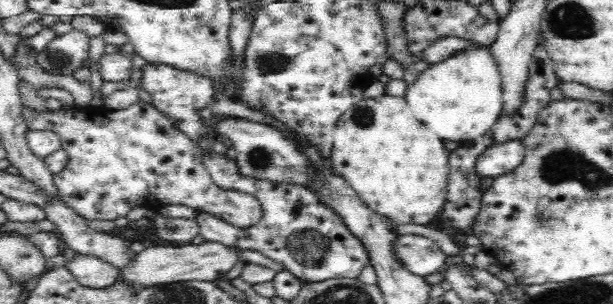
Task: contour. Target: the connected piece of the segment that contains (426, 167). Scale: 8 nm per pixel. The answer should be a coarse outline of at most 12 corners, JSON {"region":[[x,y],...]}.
{"region":[[404,97],[345,111],[334,172],[396,225],[427,225],[450,153]]}

